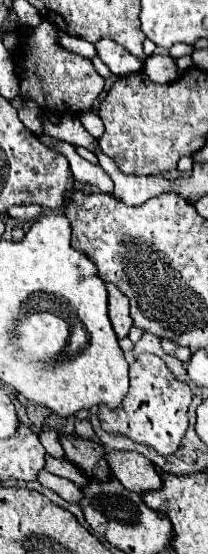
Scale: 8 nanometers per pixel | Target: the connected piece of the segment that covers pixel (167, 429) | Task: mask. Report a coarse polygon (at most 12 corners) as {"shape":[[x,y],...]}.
{"shape":[[157,355],[129,361],[129,393],[99,405],[107,433],[179,449],[191,389]]}

